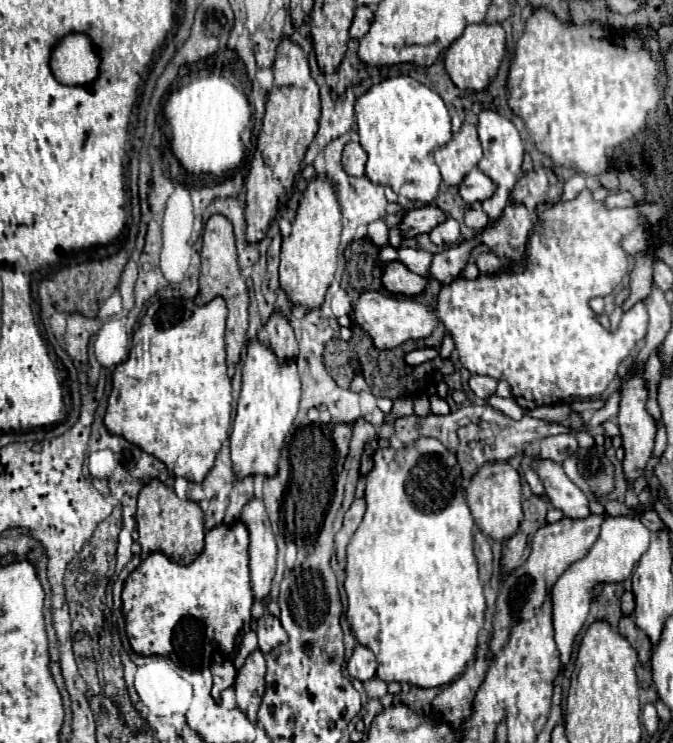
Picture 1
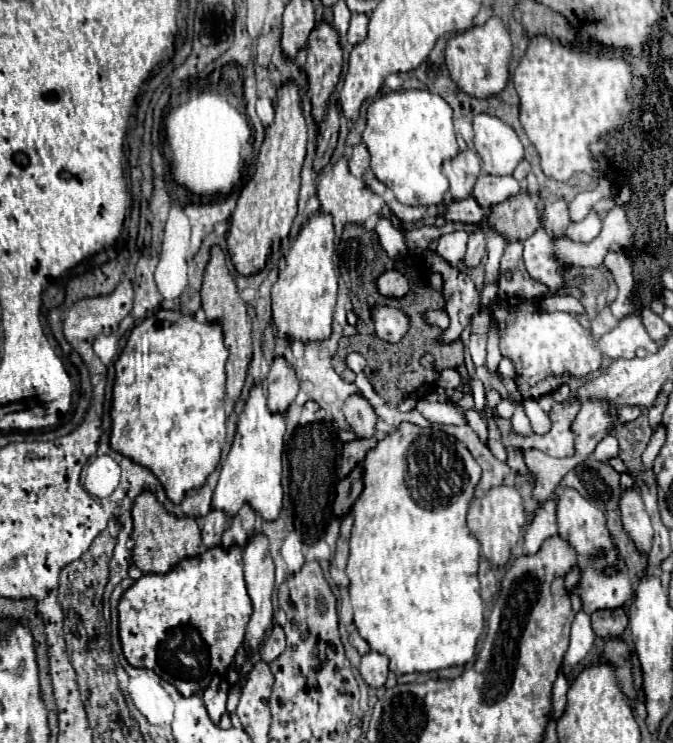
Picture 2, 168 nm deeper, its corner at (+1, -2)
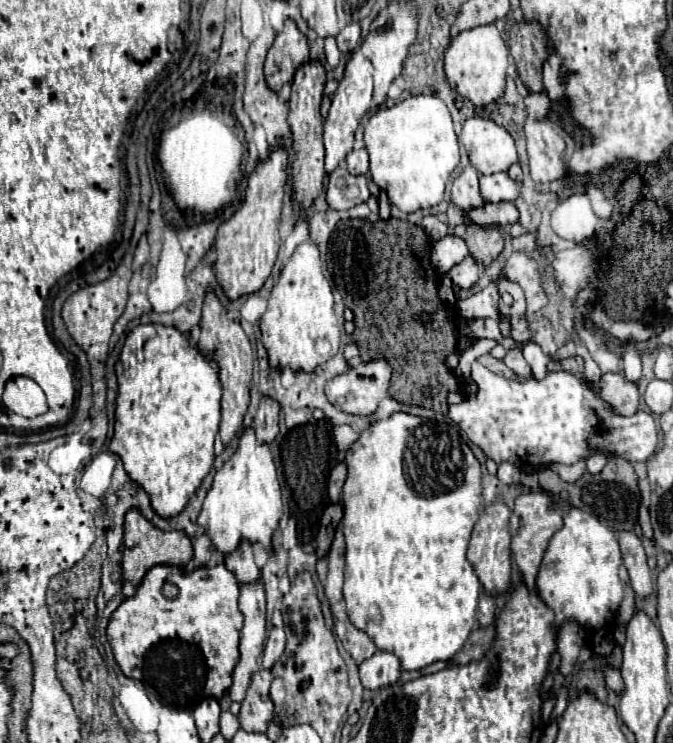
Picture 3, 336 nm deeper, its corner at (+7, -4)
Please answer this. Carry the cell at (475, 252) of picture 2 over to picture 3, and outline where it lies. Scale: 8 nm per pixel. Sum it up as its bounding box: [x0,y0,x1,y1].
[447,255,483,289]

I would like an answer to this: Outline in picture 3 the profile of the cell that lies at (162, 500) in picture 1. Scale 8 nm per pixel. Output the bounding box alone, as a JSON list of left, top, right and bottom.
[123,509,193,585]

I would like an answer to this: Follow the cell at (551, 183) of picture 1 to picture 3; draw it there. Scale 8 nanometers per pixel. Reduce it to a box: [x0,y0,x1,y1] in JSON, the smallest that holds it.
[453,225,505,265]

